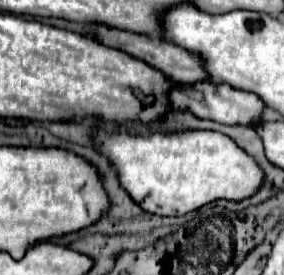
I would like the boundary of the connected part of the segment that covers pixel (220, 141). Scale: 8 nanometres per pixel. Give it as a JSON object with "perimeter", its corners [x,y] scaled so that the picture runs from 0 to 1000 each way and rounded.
{"perimeter":[[[338,473],[345,553],[415,618],[430,676],[514,771],[648,785],[754,727],[852,735],[923,676],[930,625],[894,575],[775,480],[451,495]]]}

